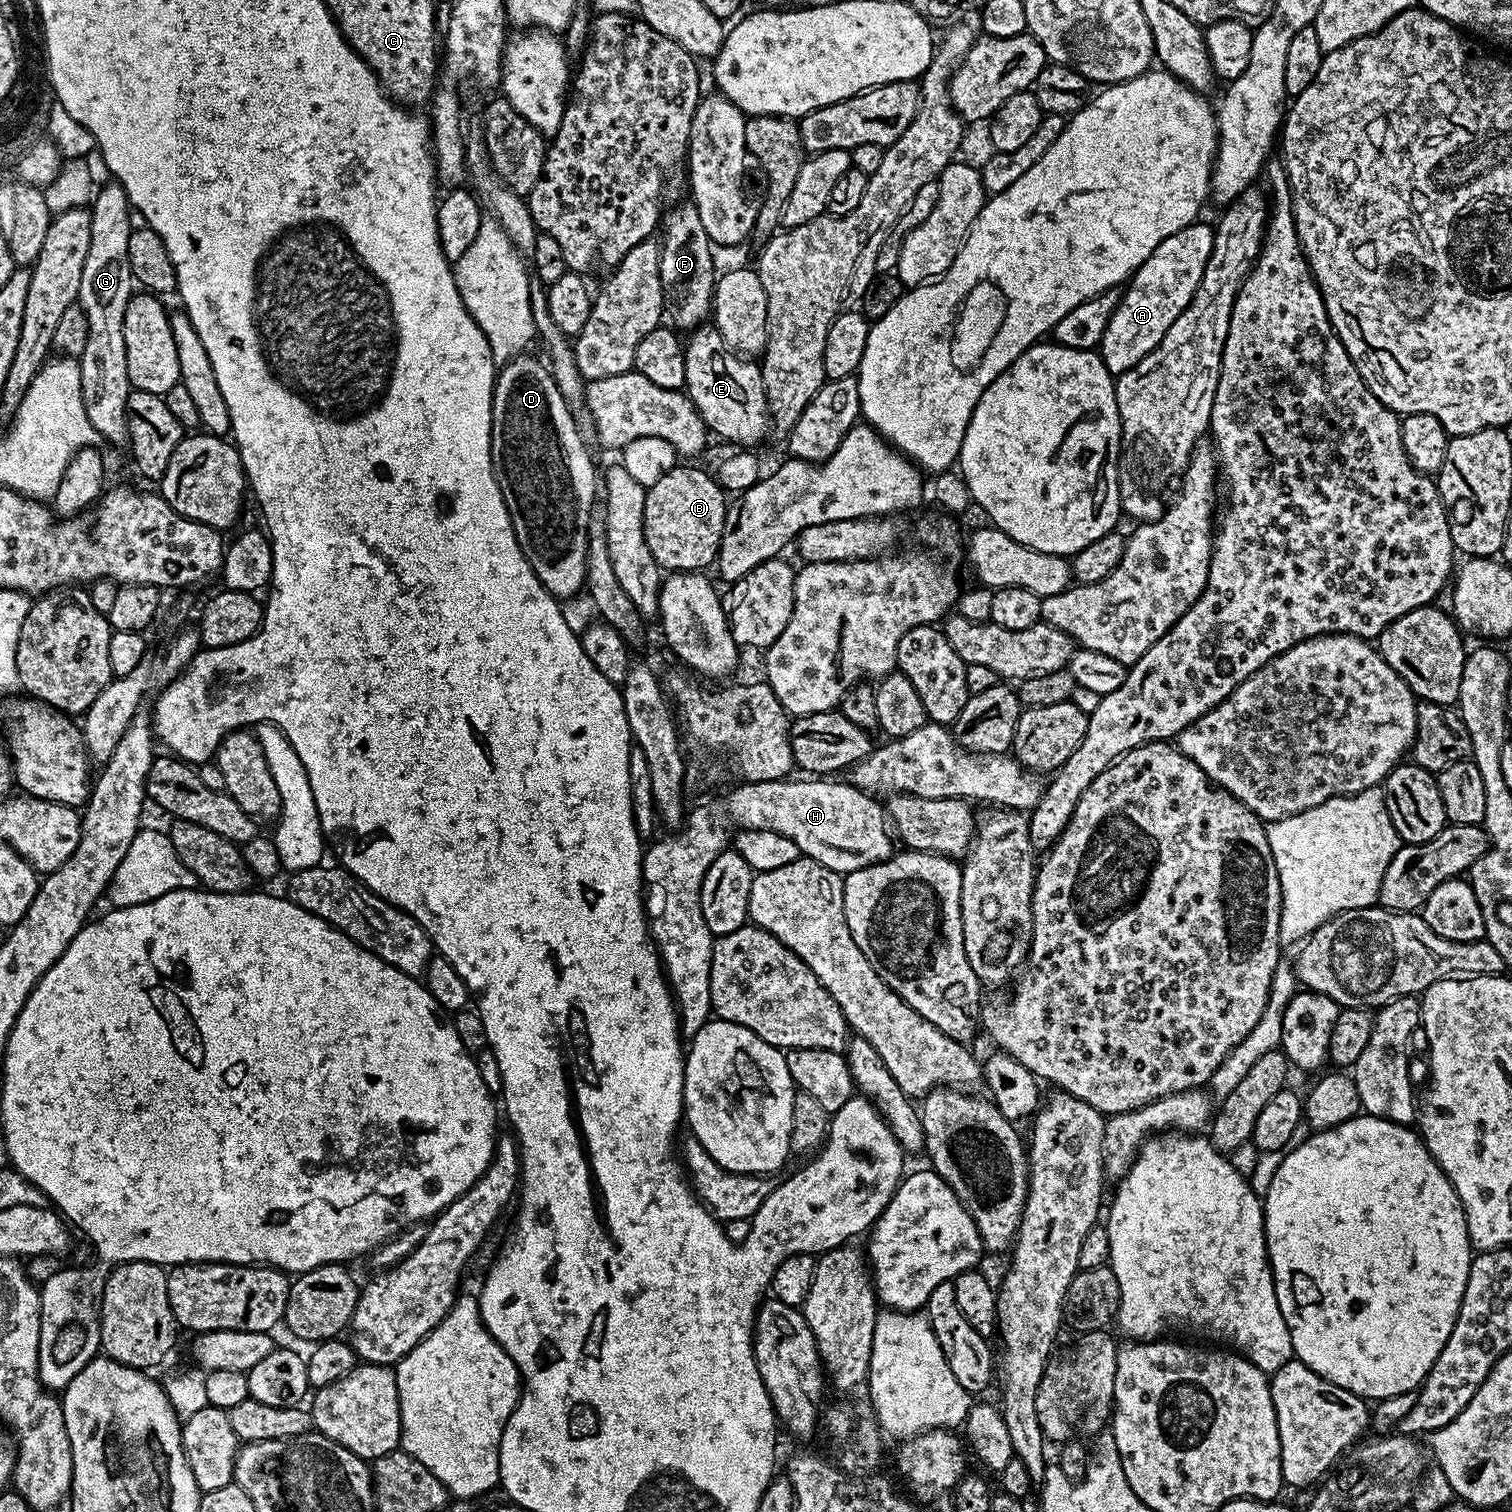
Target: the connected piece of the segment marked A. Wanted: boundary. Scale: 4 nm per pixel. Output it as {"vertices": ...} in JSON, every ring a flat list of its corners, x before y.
{"vertices":[[1197,222,1186,226,1178,230,1178,234,1170,234,1170,238,1166,238,1166,242,1162,242,1150,258,1146,258,1144,265,1132,273,1098,349,1098,355,1103,358,1113,378,1138,366,1138,362,1142,362,1142,358,1146,358,1158,342,1162,342,1166,330,1174,326,1178,314,1190,306,1202,282,1215,237,1211,223]]}

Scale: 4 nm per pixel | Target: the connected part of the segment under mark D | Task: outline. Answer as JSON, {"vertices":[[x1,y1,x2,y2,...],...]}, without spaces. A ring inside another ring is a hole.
{"vertices":[[521,354,509,360,507,364,499,369,496,377,496,385,492,387,492,469,496,475,498,486,502,490,502,498,506,502,506,510,510,514,512,529,516,535,518,546,530,562,532,573,542,582,546,592,553,598,571,598,585,587,588,578,588,534,590,525,593,523,592,503,598,500,598,468,592,465,592,456,588,453,588,448,584,445,584,440,580,437,580,428,576,425,576,420,572,417,573,409,566,398,562,398,562,390,554,382,549,365,543,359,536,356]]}

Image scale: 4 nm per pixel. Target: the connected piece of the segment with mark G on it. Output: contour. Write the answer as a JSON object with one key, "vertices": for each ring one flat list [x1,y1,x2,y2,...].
{"vertices":[[108,182,99,192,100,189,90,200,90,250,86,254,86,266,82,266,82,286,78,297,80,309,86,314,88,323,88,337,78,363,88,421,105,441,124,446,128,442,126,402,130,391,124,319,126,306,134,295,130,270,130,234,134,221,128,195,120,184]]}

